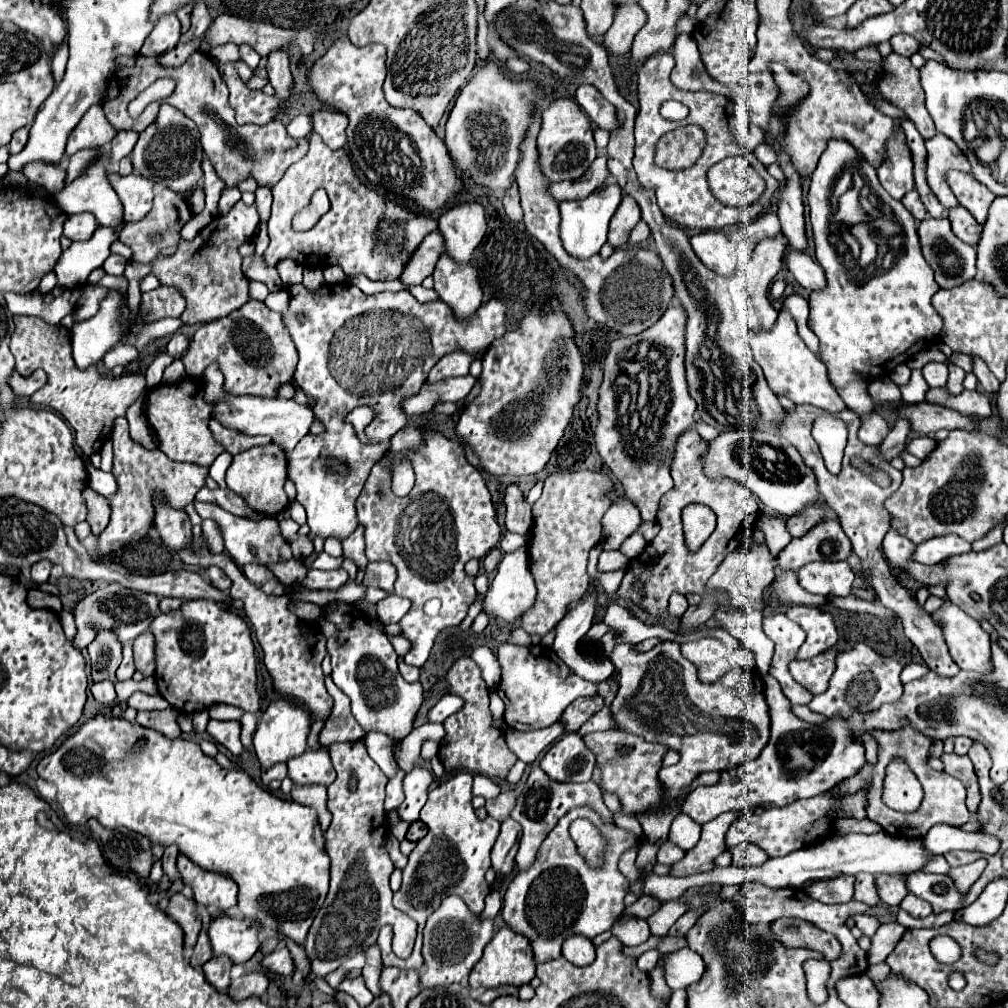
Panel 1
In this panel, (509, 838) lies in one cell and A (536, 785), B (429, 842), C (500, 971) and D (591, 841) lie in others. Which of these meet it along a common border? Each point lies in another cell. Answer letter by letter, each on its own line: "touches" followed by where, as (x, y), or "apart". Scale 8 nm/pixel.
A: touches (520, 837)
B: touches (494, 844)
C: apart
D: apart

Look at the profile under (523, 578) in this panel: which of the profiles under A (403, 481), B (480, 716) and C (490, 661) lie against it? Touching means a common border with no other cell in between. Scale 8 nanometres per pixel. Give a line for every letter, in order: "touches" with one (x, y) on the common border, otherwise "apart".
A: apart
B: apart
C: apart

